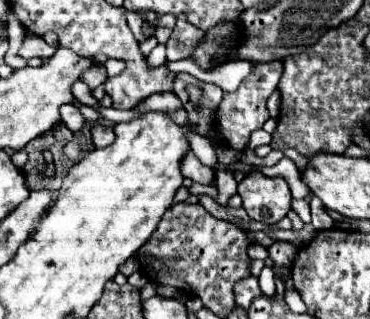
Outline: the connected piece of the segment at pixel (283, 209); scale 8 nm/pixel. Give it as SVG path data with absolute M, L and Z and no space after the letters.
M260 171L248 173L238 183L238 195L244 201L246 213L260 223L274 225L290 211L290 189L280 177L266 177Z

